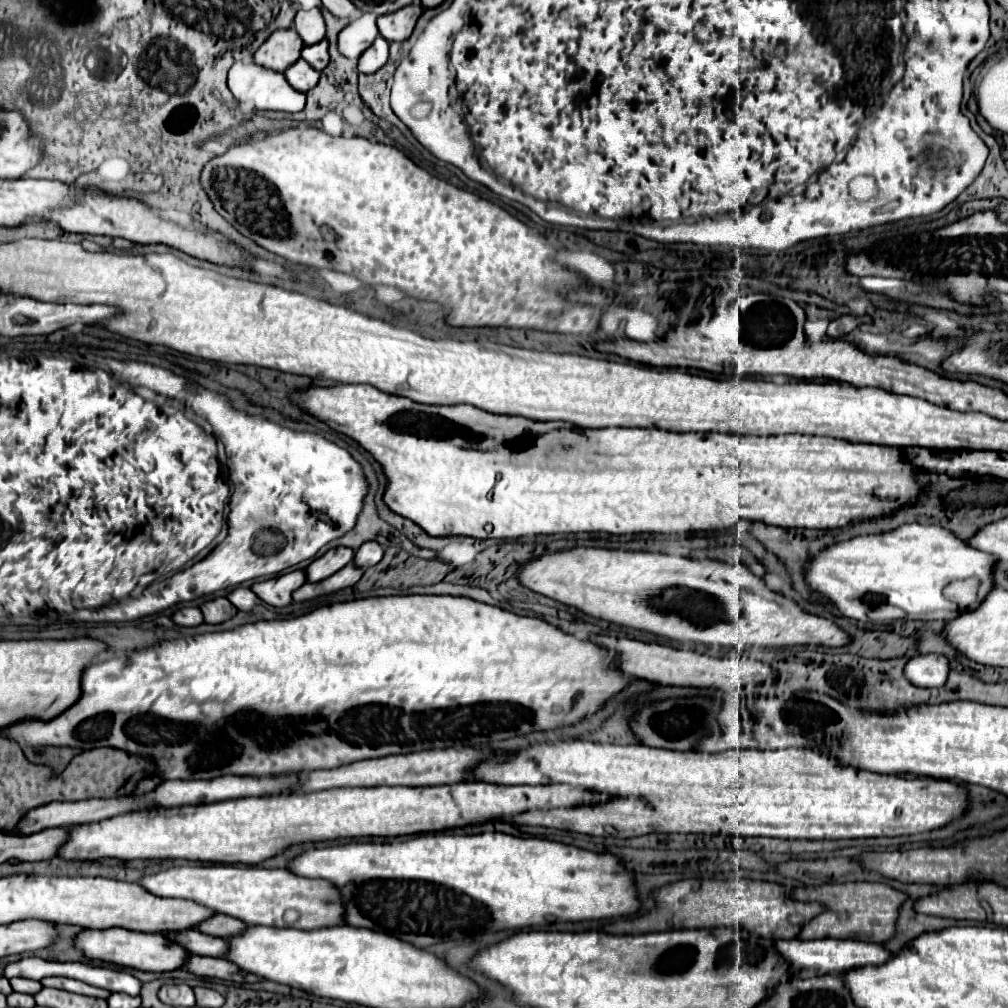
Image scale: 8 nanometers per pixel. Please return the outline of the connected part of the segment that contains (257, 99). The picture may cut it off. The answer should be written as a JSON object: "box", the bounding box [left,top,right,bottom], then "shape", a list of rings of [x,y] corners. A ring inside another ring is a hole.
{"box":[228,62,306,112],"shape":[[[236,62],[228,72],[228,88],[240,102],[252,104],[256,110],[280,110],[280,112],[300,112],[306,104],[306,94],[296,92],[284,74],[274,72],[270,68],[262,68],[254,62],[244,64]]]}

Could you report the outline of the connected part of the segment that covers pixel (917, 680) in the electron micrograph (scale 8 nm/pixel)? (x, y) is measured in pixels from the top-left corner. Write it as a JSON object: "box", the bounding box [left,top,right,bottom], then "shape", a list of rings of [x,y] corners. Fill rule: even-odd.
{"box":[906,654,950,688],"shape":[[[920,654],[906,664],[906,676],[912,684],[922,688],[940,688],[946,684],[950,672],[948,658],[942,654]]]}

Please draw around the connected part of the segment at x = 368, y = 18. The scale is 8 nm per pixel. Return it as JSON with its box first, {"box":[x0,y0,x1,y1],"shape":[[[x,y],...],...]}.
{"box":[338,14,378,60],"shape":[[[362,14],[358,20],[352,20],[338,36],[338,48],[344,56],[358,60],[360,54],[372,46],[378,36],[376,16]]]}

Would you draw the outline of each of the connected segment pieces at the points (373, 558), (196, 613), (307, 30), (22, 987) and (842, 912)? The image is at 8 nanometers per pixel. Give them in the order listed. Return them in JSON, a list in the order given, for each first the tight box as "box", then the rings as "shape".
[{"box":[354,542,384,570],"shape":[[[364,542],[354,554],[354,564],[360,566],[362,570],[366,570],[366,568],[378,564],[382,554],[384,554],[384,550],[380,548],[378,542]]]},{"box":[172,606,202,626],"shape":[[[186,606],[186,608],[180,608],[174,612],[172,620],[178,624],[178,626],[198,626],[202,624],[202,612],[200,608],[192,608],[192,606]]]},{"box":[294,8,326,44],"shape":[[[320,8],[312,10],[300,10],[294,20],[294,30],[300,34],[304,44],[316,44],[324,38],[326,34],[326,24],[322,18]]]},{"box":[10,978,42,994],"shape":[[[12,978],[10,980],[14,992],[24,992],[24,994],[36,994],[42,990],[42,984],[36,982],[36,980],[28,980],[28,978]]]},{"box":[792,882,908,944],"shape":[[[846,882],[846,884],[824,884],[812,888],[796,888],[792,896],[802,902],[822,902],[828,912],[814,918],[800,938],[856,938],[884,944],[896,934],[896,918],[906,902],[908,894],[894,890],[880,882]]]}]

